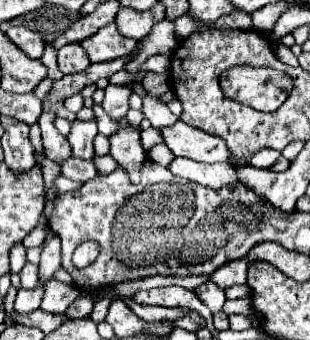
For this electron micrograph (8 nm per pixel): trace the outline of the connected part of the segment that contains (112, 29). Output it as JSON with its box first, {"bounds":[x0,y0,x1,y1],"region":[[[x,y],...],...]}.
{"bounds":[80,24,138,62],"region":[[[110,24],[100,28],[94,36],[82,40],[80,44],[86,50],[90,62],[108,62],[130,54],[138,42],[134,42],[132,38],[122,38],[122,34],[118,34],[118,28]]]}

